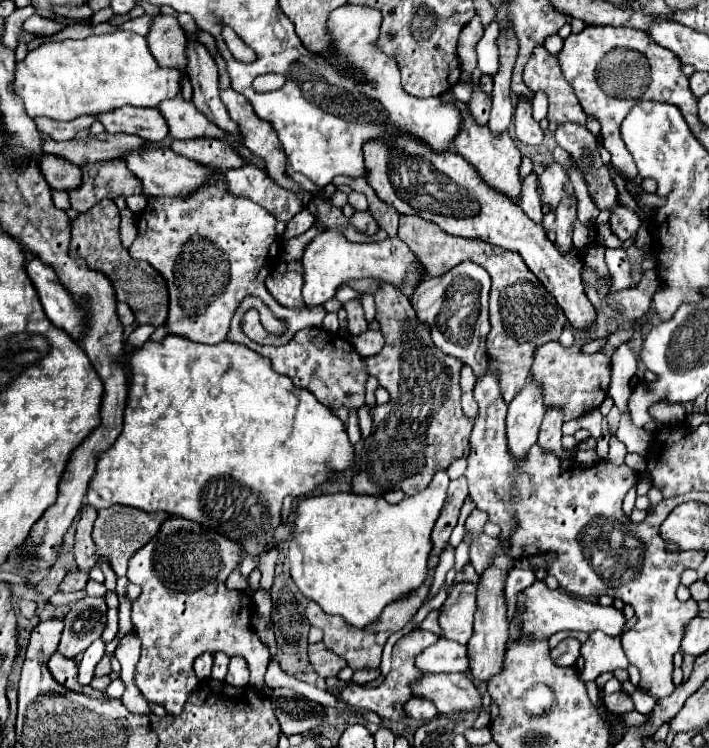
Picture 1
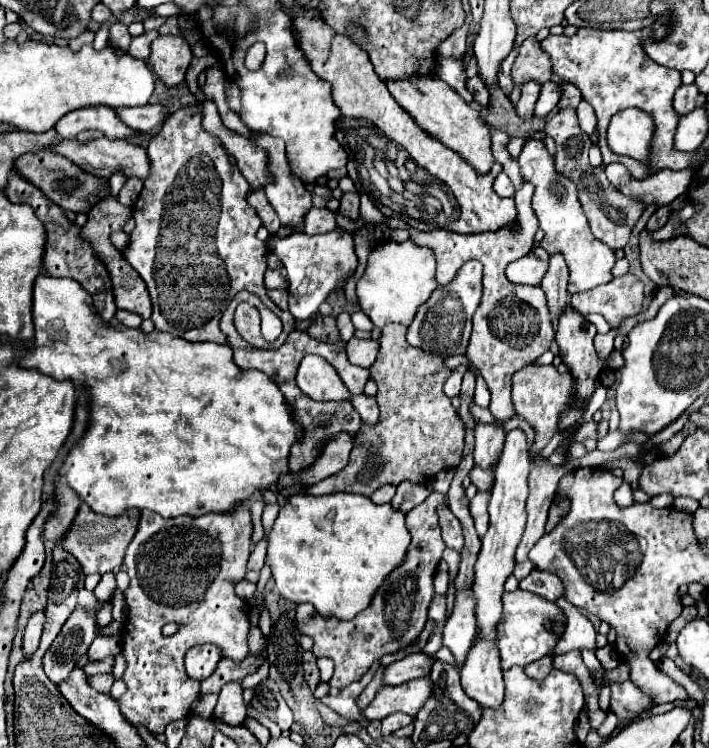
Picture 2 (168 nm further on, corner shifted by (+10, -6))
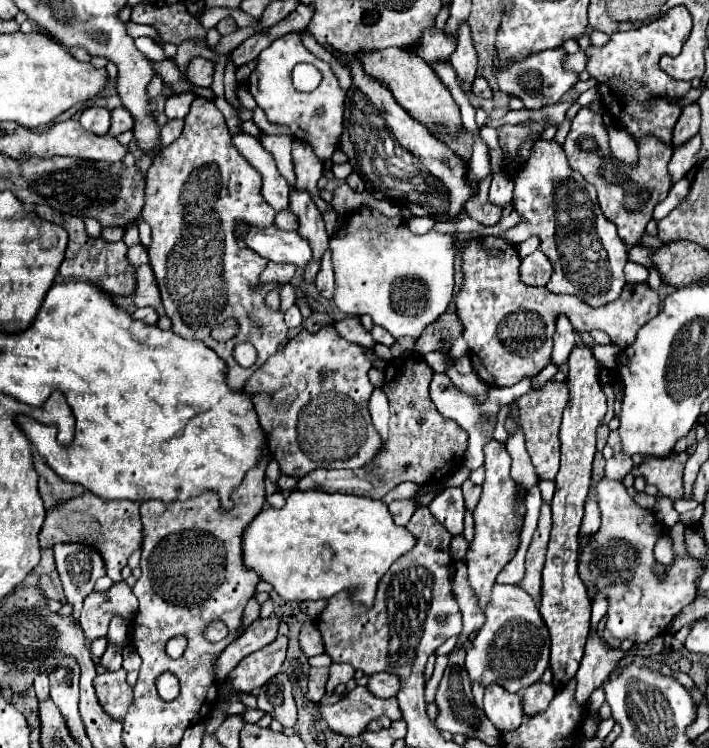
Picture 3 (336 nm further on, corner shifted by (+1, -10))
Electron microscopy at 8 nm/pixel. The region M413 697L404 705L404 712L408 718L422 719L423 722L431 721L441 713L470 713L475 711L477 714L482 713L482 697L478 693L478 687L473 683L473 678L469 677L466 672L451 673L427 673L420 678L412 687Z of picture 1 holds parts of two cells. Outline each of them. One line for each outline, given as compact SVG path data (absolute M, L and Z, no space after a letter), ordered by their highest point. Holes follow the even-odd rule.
M466 672L427 673L412 687L413 696L432 700L439 714L482 713L482 697Z
M413 696L412 699L408 700L406 705L404 705L404 712L407 714L408 718L415 720L422 719L422 723L431 721L431 719L440 716L432 700L418 696Z

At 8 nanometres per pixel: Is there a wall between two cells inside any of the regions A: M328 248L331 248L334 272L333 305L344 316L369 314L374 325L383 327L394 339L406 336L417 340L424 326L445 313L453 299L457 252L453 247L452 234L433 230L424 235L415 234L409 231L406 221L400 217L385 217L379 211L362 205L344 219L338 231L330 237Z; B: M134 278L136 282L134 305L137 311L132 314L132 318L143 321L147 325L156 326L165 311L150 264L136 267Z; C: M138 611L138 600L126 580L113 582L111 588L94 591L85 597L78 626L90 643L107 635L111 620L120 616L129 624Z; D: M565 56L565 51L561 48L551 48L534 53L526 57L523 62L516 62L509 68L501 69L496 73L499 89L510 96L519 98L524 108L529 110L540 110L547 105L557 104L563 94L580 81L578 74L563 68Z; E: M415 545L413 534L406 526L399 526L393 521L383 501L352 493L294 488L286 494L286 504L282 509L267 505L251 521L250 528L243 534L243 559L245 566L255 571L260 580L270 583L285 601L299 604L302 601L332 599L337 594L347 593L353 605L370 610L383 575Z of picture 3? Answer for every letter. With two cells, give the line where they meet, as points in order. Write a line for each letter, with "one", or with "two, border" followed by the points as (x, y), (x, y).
A: one
B: two, border (137, 308), (149, 305), (160, 315)
C: one
D: one
E: one

